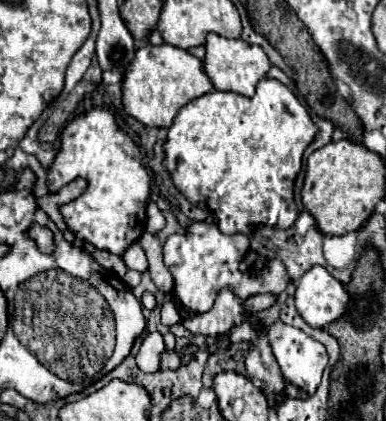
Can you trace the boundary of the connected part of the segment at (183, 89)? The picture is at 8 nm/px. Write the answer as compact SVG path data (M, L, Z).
M147 43L135 53L135 59L129 71L125 73L123 105L125 105L125 111L137 121L141 121L143 125L169 129L181 107L185 107L189 101L209 91L213 91L213 83L207 77L201 59L193 57L185 49L179 49L167 43L163 43L161 47Z

